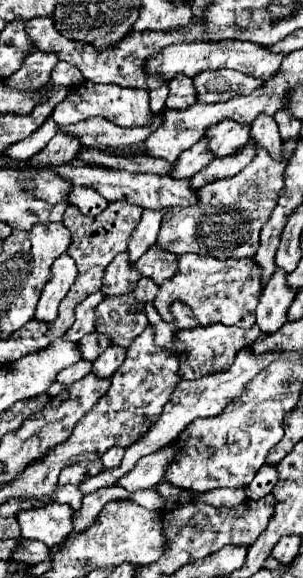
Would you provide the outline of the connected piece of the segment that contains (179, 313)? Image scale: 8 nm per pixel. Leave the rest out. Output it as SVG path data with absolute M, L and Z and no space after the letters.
M180 301L172 305L172 315L174 315L174 325L176 327L196 327L196 319L192 317L192 309Z

